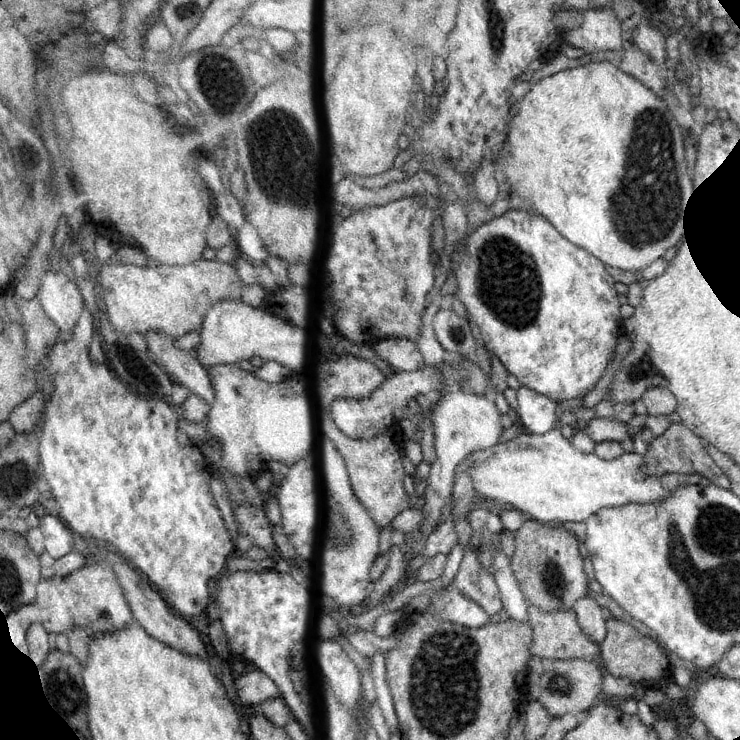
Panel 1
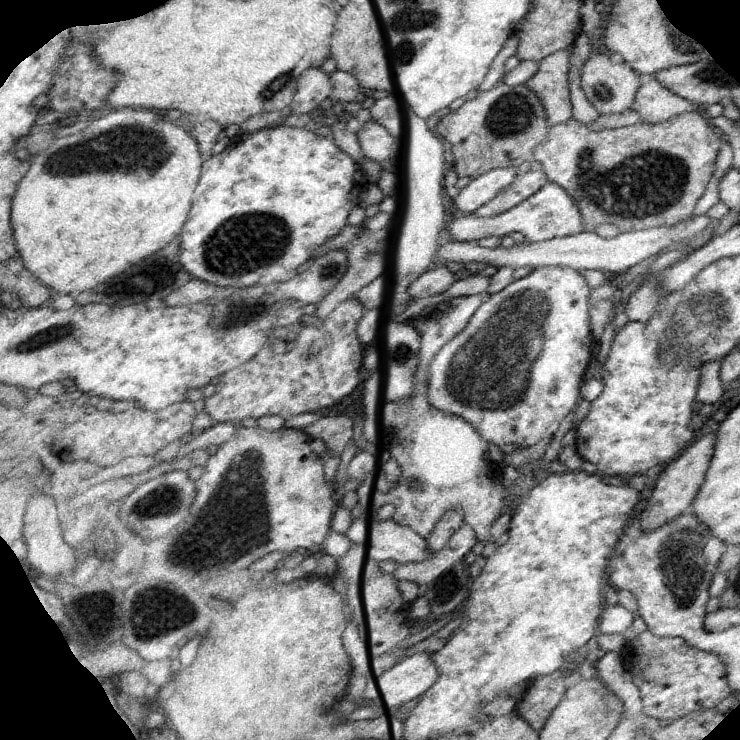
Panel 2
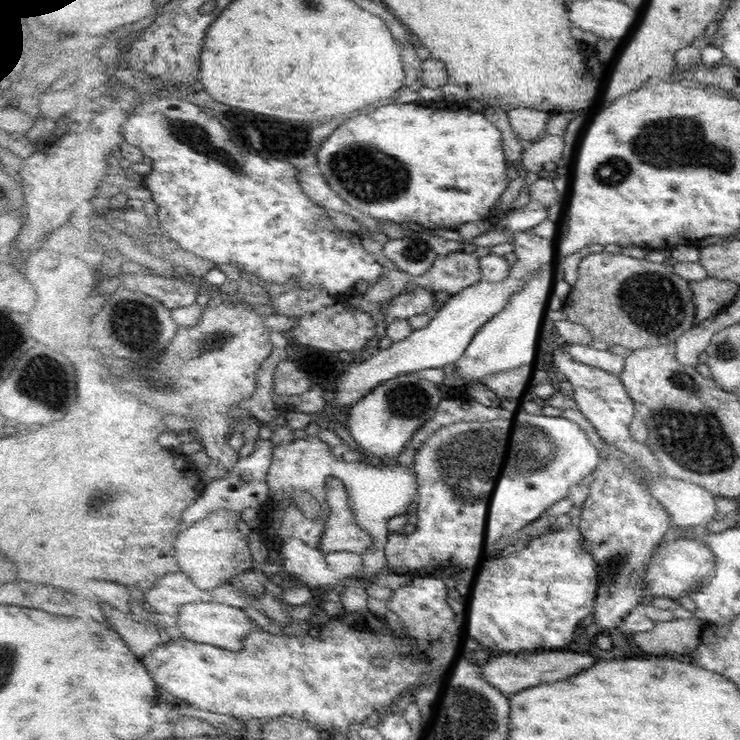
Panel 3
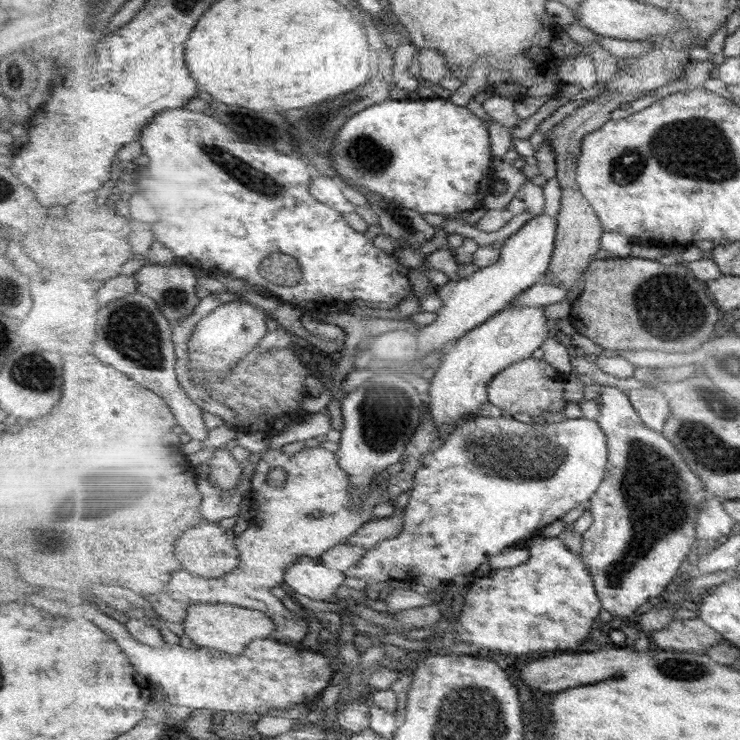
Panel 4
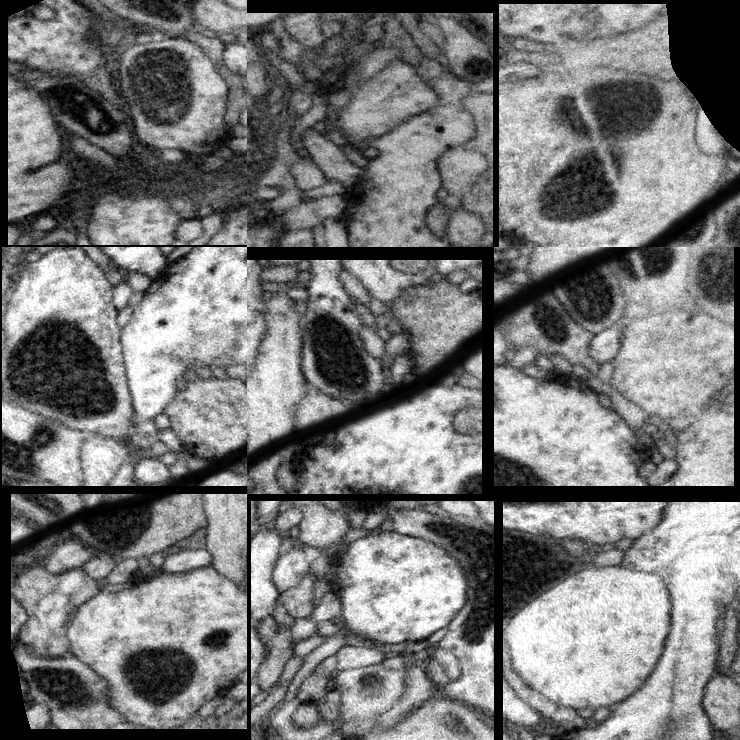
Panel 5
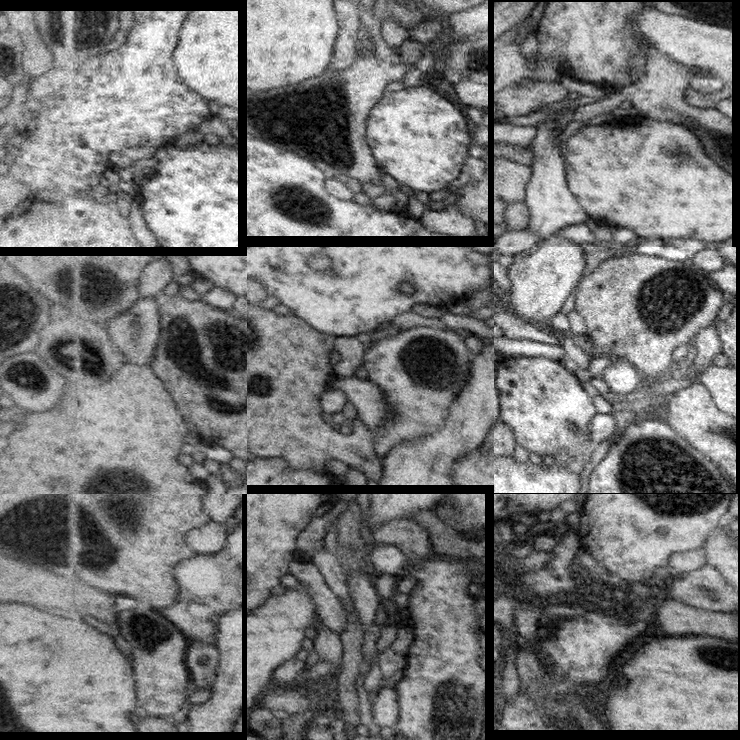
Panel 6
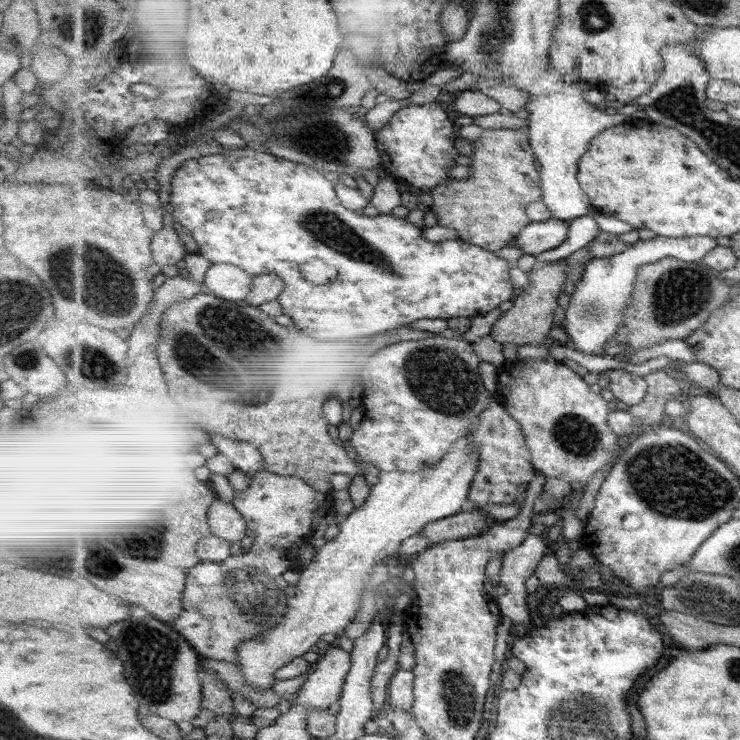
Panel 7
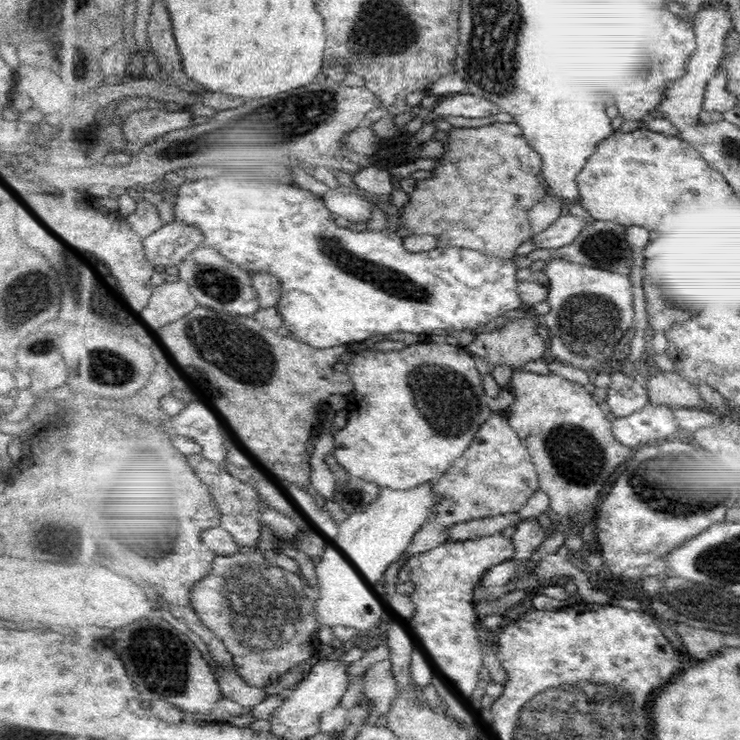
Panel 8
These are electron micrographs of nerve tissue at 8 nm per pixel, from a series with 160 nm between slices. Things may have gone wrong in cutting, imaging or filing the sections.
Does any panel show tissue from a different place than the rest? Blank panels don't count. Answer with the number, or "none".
none

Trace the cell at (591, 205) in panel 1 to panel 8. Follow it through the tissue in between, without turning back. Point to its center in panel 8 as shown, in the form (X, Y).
(245, 30)

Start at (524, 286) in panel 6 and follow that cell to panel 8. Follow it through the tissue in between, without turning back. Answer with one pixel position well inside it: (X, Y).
(516, 345)

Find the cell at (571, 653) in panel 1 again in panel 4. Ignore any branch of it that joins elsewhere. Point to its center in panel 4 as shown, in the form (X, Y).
(731, 292)

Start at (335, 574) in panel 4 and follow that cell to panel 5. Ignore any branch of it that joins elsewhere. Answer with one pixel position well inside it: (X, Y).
(331, 161)

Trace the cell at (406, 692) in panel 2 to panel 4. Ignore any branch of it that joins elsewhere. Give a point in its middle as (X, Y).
(232, 629)

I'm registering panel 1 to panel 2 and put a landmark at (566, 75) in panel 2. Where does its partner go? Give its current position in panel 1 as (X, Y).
(577, 659)

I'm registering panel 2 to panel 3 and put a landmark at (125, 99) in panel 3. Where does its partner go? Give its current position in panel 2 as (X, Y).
(4, 355)

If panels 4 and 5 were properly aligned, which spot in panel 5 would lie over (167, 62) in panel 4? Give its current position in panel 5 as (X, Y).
(679, 581)

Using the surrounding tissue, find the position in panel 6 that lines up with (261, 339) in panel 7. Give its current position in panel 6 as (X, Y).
(261, 330)

